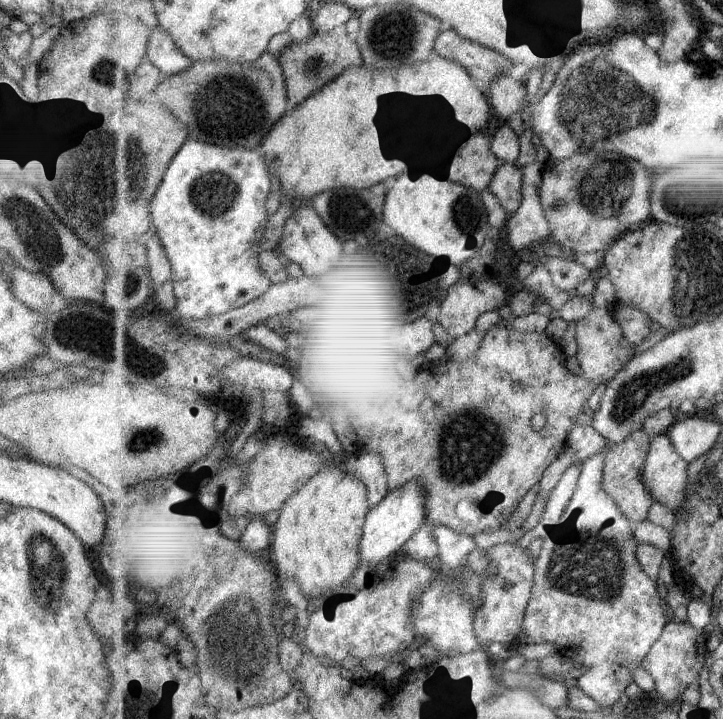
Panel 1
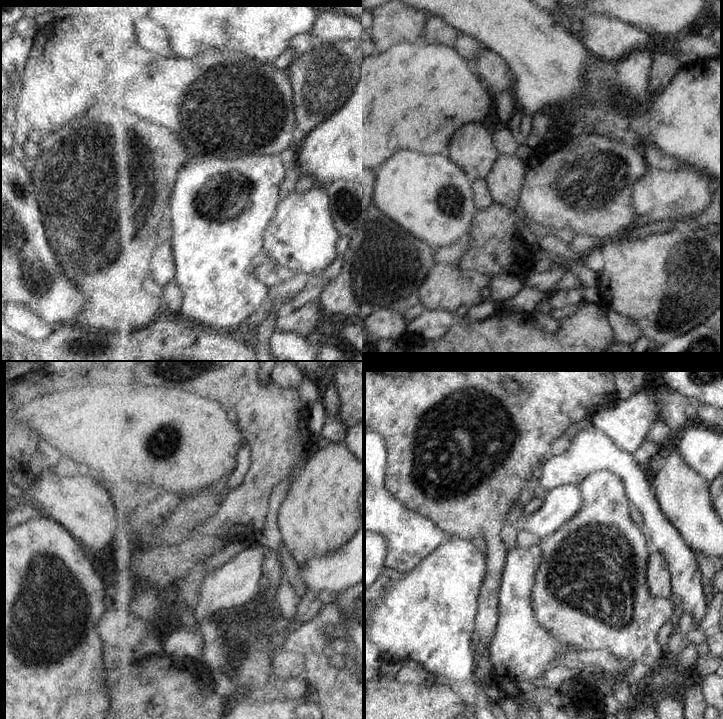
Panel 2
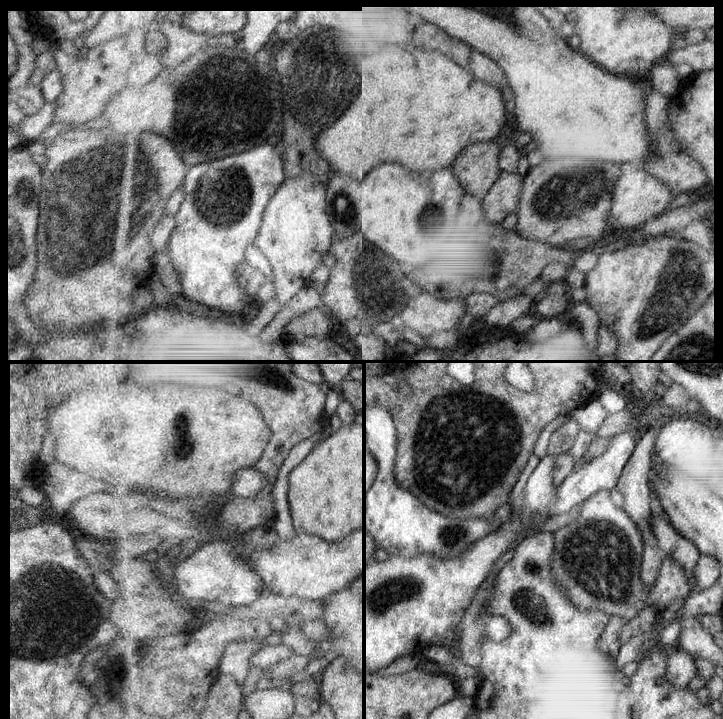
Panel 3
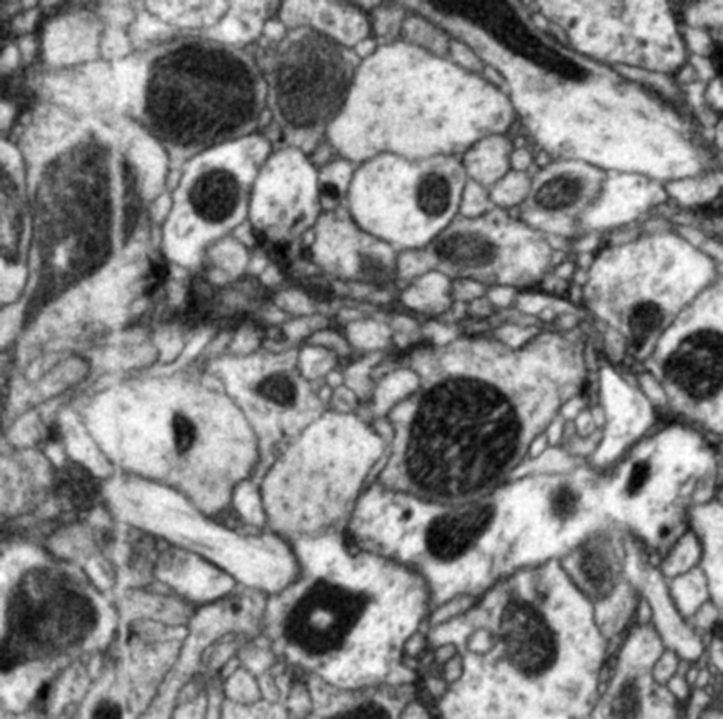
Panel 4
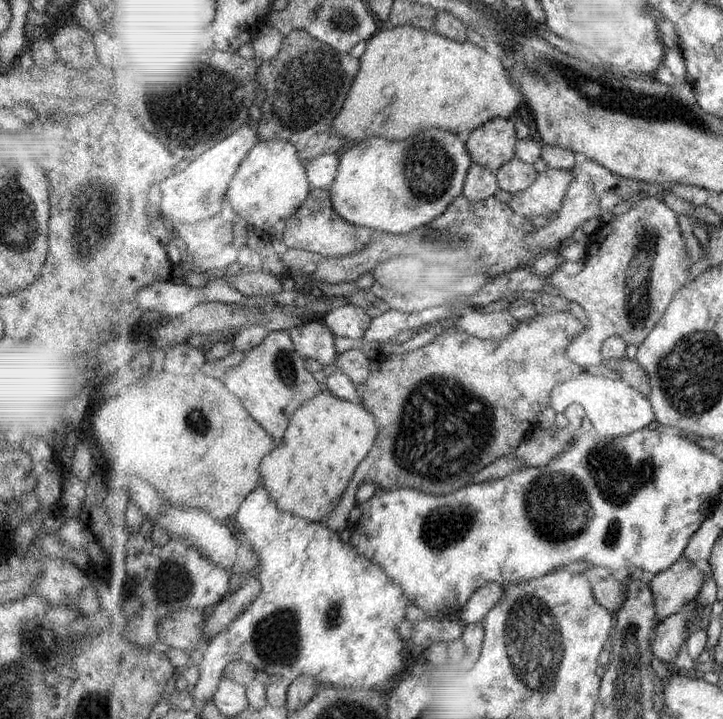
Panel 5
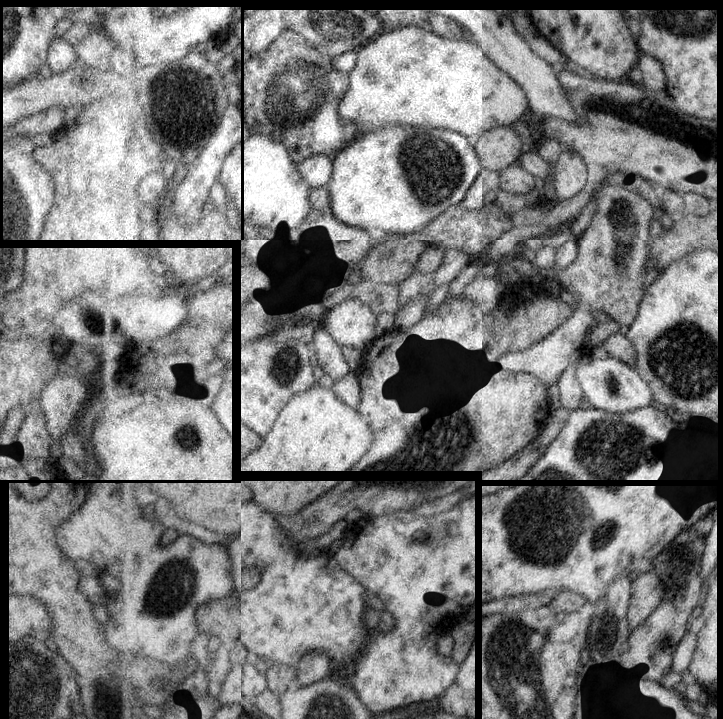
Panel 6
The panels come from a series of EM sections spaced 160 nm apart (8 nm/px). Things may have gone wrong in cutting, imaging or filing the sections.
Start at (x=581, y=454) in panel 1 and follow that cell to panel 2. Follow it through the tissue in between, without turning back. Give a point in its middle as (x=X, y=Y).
(x=593, y=450)

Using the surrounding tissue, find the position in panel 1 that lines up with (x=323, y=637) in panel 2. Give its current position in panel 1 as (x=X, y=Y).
(x=311, y=632)

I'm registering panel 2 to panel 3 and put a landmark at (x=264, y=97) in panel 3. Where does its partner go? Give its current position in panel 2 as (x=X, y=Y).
(x=270, y=105)

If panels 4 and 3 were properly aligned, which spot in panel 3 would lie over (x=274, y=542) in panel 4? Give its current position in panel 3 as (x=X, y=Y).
(x=297, y=537)

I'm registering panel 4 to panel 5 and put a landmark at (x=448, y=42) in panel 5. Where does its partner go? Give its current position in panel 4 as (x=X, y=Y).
(x=449, y=58)

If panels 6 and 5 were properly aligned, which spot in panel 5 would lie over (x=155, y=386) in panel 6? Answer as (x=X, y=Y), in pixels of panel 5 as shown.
(x=168, y=363)

